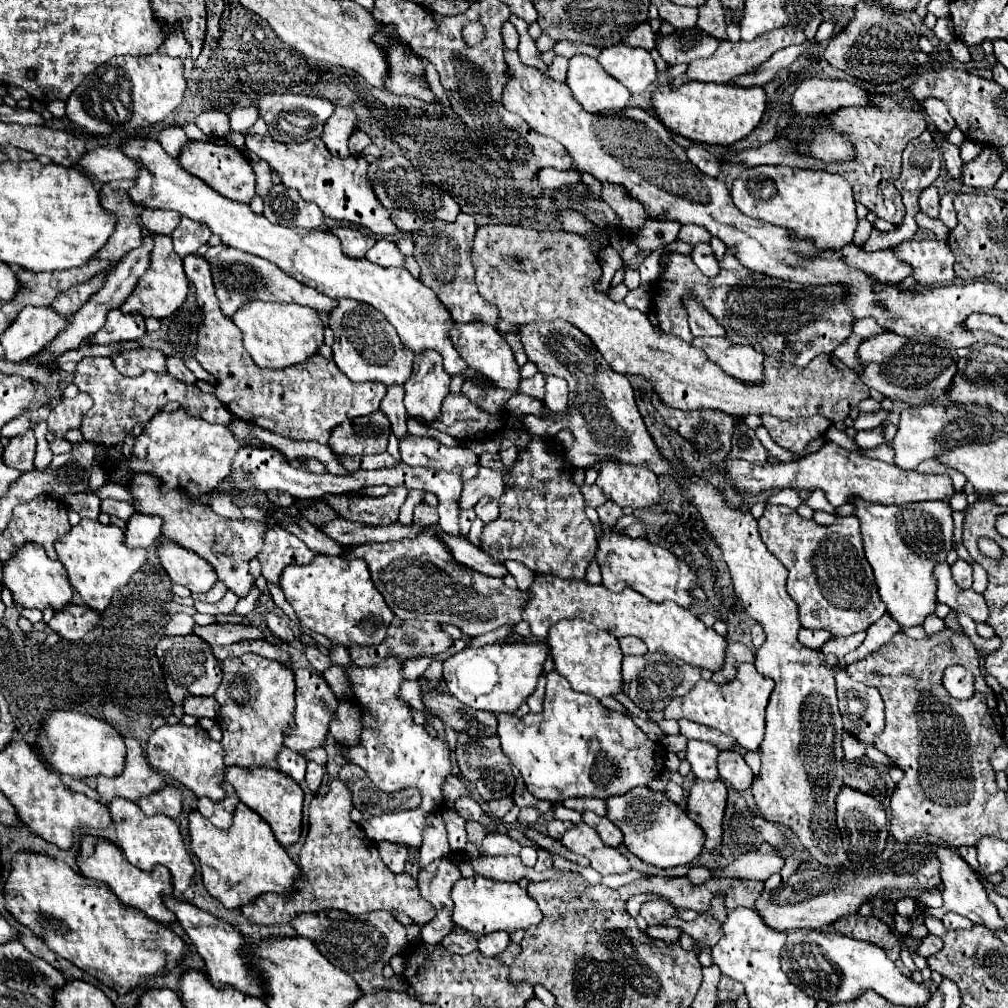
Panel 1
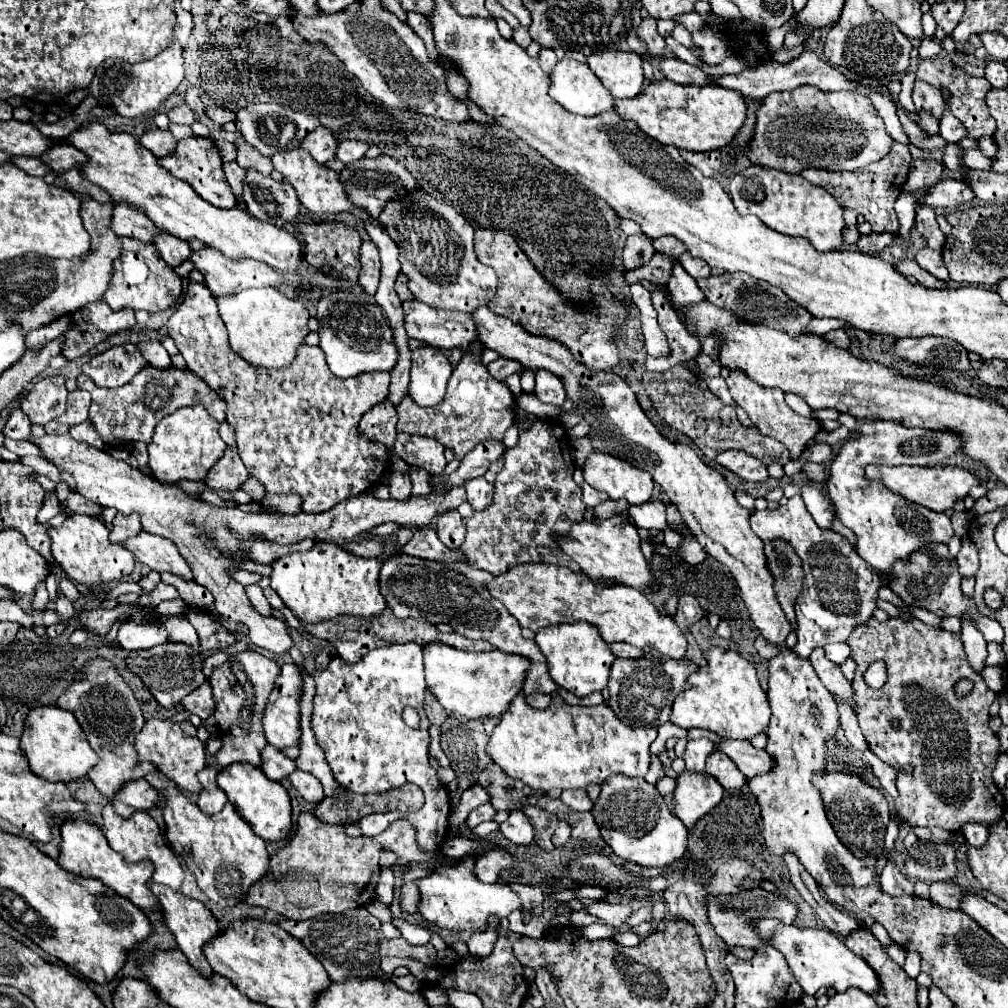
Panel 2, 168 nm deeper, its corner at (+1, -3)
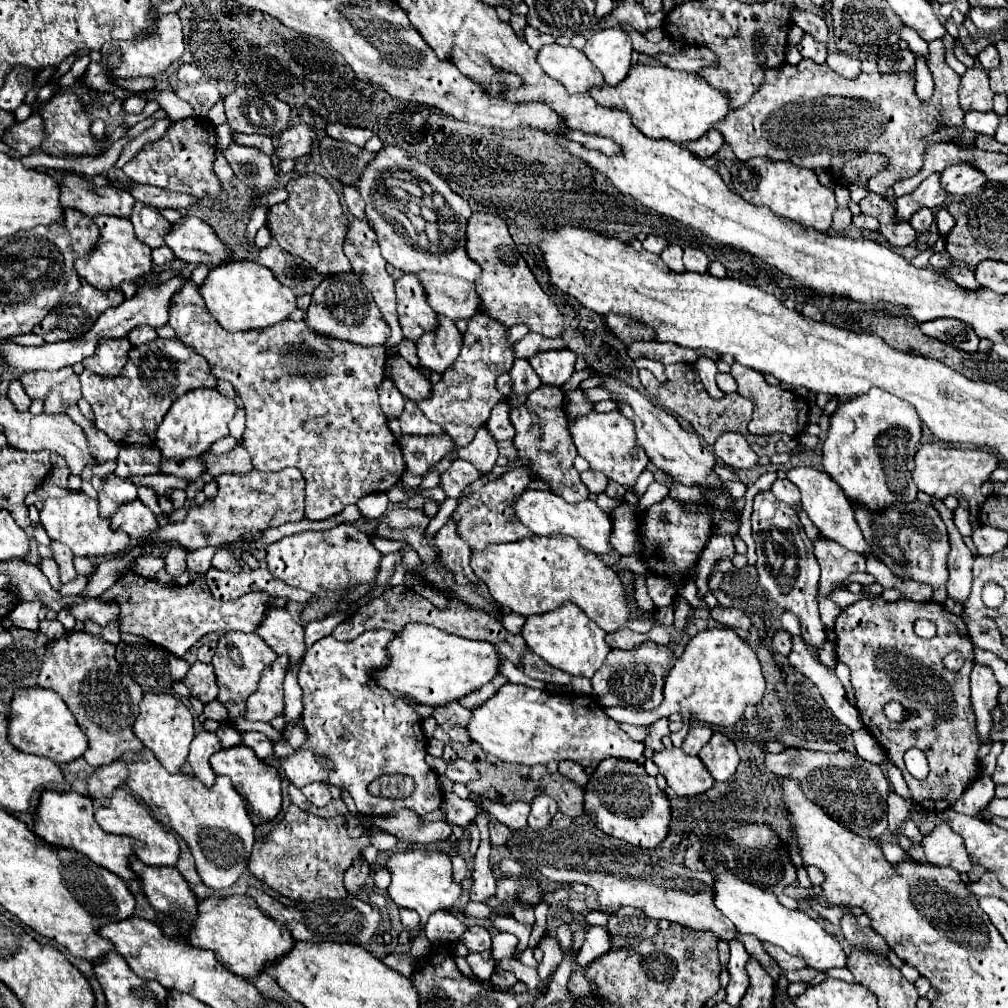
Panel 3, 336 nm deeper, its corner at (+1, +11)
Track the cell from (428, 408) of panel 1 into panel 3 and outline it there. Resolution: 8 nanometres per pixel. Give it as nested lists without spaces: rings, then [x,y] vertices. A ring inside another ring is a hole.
[[[440,316],[438,330],[426,332],[418,338],[418,358],[420,366],[430,368],[438,374],[444,374],[444,370],[456,360],[462,348],[462,334],[454,326],[452,320],[446,316]]]

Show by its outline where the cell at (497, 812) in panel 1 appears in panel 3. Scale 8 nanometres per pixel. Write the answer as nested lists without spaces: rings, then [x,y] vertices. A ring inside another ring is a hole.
[[[446,794],[442,802],[442,810],[446,812],[446,820],[458,824],[460,828],[466,828],[468,822],[472,822],[478,814],[478,804],[472,800],[462,800],[456,794]]]

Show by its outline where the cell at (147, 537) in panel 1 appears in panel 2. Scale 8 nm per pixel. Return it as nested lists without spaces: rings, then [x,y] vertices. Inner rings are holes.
[[[116,514],[116,518],[112,520],[112,530],[110,530],[110,542],[114,544],[122,544],[124,538],[132,538],[142,530],[140,526],[140,518],[138,514]]]

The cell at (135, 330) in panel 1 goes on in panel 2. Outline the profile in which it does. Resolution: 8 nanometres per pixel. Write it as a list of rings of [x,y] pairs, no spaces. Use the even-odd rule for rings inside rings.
[[[104,300],[82,306],[70,314],[70,326],[64,332],[62,356],[66,360],[76,360],[96,344],[104,342],[108,336],[128,330],[134,324],[136,320],[132,308],[114,312]]]

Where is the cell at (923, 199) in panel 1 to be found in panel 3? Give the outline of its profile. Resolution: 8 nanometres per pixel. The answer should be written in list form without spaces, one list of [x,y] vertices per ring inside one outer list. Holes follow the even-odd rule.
[[[920,208],[920,212],[914,212],[912,218],[910,218],[912,228],[918,230],[918,232],[928,232],[932,222],[934,222],[934,214],[932,214],[930,208]]]

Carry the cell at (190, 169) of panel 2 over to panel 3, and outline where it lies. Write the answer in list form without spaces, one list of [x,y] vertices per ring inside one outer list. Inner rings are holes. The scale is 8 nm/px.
[[[192,116],[174,122],[160,140],[140,150],[136,158],[130,160],[122,170],[132,182],[160,186],[164,190],[184,192],[198,200],[204,200],[208,196],[220,196],[224,192],[222,182],[214,172],[214,160],[216,160],[216,128],[208,118]]]

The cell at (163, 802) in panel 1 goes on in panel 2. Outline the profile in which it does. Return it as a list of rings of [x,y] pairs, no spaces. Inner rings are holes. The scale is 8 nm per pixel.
[[[142,778],[124,782],[124,786],[110,800],[116,814],[120,814],[122,818],[128,818],[136,810],[148,810],[148,808],[156,806],[156,802],[158,802],[156,790],[152,786],[148,786],[148,782],[144,782]]]

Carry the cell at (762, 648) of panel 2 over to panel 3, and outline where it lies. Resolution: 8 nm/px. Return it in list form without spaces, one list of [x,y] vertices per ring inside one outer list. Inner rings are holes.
[[[776,630],[774,634],[772,634],[772,646],[782,654],[782,656],[788,656],[790,654],[790,646],[792,642],[790,642],[790,634],[788,632],[784,632],[784,630]]]

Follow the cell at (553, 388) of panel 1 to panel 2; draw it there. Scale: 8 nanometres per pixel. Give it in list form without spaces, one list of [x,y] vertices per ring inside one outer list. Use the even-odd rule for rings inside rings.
[[[536,370],[536,392],[534,392],[542,402],[562,406],[566,400],[566,390],[560,378],[554,374],[548,374],[548,370]]]

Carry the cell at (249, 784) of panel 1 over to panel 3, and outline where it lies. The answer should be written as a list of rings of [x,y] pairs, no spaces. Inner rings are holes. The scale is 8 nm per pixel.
[[[240,744],[240,746],[216,752],[210,758],[210,766],[218,776],[228,776],[232,780],[232,786],[236,788],[236,792],[240,792],[240,796],[246,800],[248,812],[250,812],[250,818],[254,824],[264,824],[264,822],[270,822],[278,816],[278,812],[282,808],[280,774],[274,766],[260,760],[248,746]]]

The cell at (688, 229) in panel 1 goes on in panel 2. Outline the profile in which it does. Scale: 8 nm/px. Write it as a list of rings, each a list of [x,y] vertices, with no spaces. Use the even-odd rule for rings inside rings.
[[[658,238],[658,240],[654,240],[652,242],[652,246],[654,246],[654,250],[658,252],[658,254],[666,254],[668,258],[678,258],[682,252],[684,252],[684,248],[674,240],[674,238]]]

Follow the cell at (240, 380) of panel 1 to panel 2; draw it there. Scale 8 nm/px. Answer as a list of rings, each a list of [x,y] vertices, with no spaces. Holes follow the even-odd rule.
[[[190,282],[188,284],[188,292],[184,294],[184,300],[178,304],[178,308],[174,310],[174,314],[170,316],[168,320],[168,336],[172,336],[172,340],[176,342],[180,354],[184,356],[186,360],[186,366],[196,372],[204,382],[208,382],[208,386],[212,386],[212,390],[216,390],[218,394],[224,394],[224,400],[228,404],[228,410],[226,410],[226,418],[228,418],[228,424],[234,426],[236,430],[236,448],[242,456],[242,462],[246,464],[248,472],[258,478],[266,492],[270,494],[288,494],[288,490],[296,490],[296,494],[302,496],[302,510],[304,512],[310,512],[310,514],[318,514],[318,512],[326,512],[330,508],[334,508],[338,502],[344,502],[352,496],[358,496],[358,494],[364,494],[376,486],[382,484],[382,480],[388,476],[390,472],[390,454],[388,454],[388,448],[364,434],[358,432],[358,422],[360,418],[378,402],[386,400],[388,398],[388,386],[390,386],[390,374],[388,372],[366,372],[366,374],[358,374],[358,376],[352,376],[352,378],[336,378],[336,374],[332,374],[328,370],[328,364],[324,362],[324,354],[318,346],[308,346],[308,344],[300,344],[296,348],[296,358],[292,360],[292,364],[284,366],[284,368],[262,368],[262,366],[252,366],[250,362],[246,362],[244,358],[240,358],[230,346],[228,346],[228,334],[224,330],[224,322],[218,314],[218,306],[216,306],[216,300],[212,296],[212,292],[204,286],[204,284],[196,284],[196,282]]]

